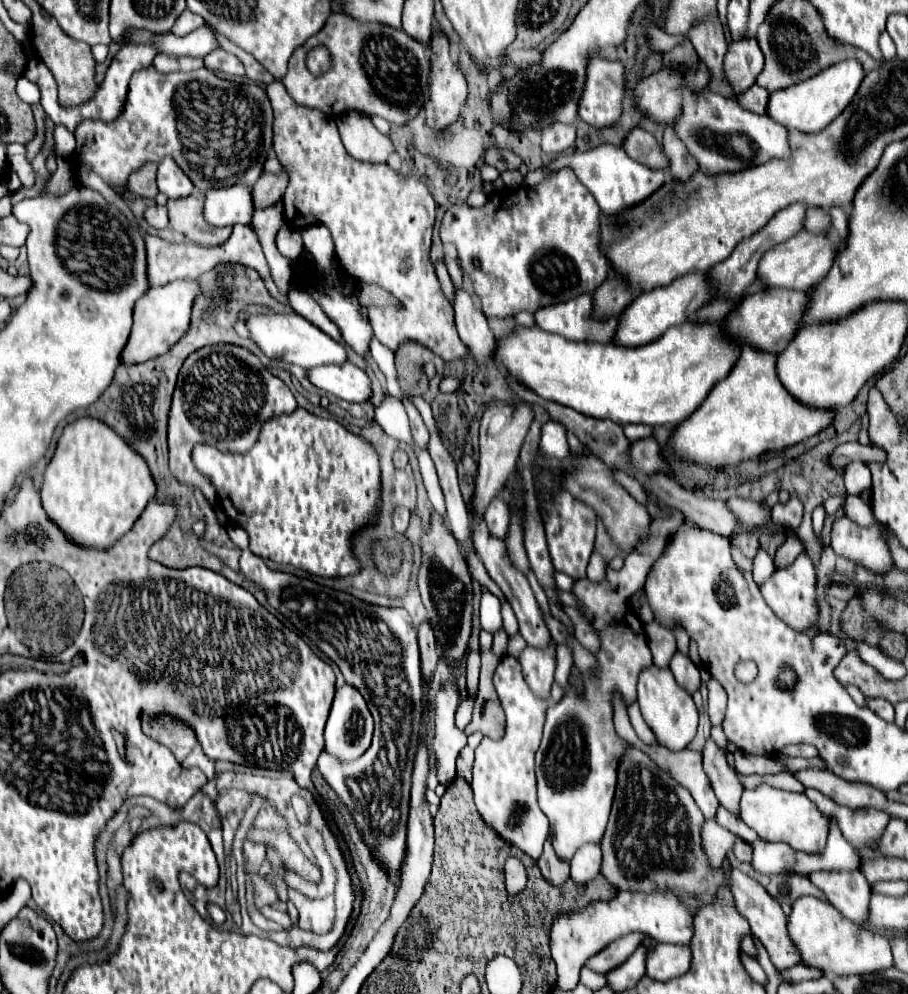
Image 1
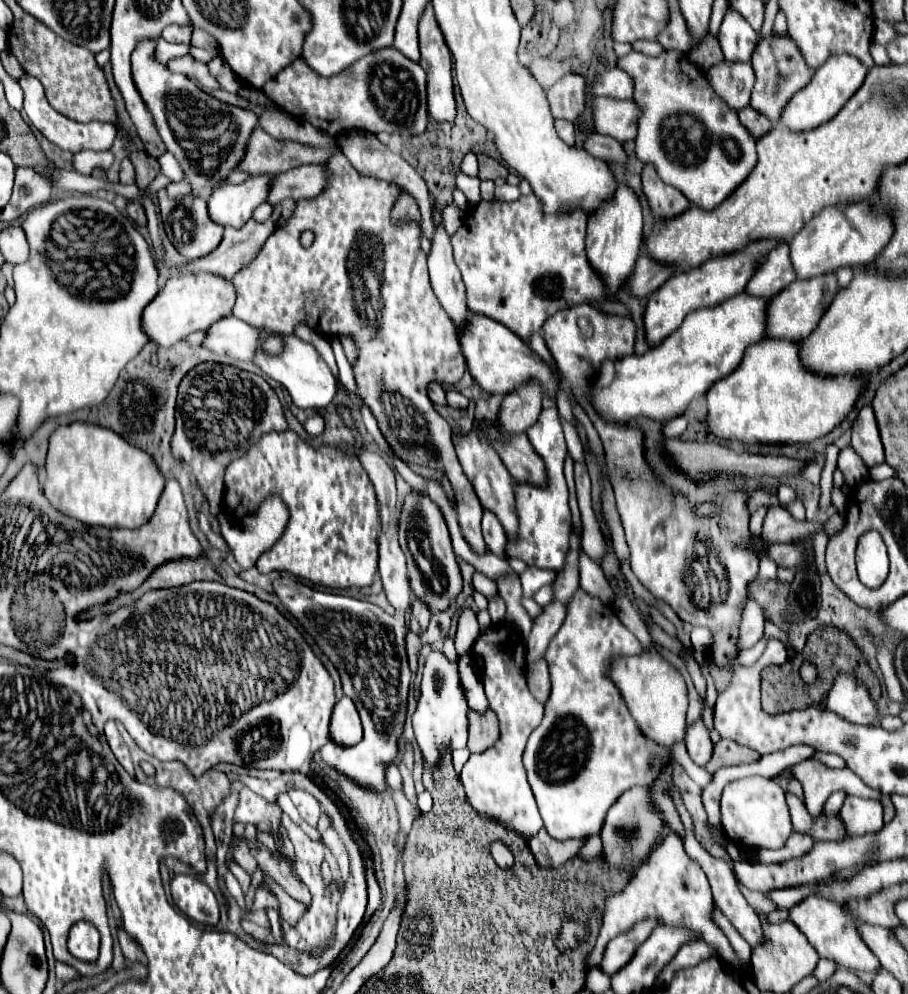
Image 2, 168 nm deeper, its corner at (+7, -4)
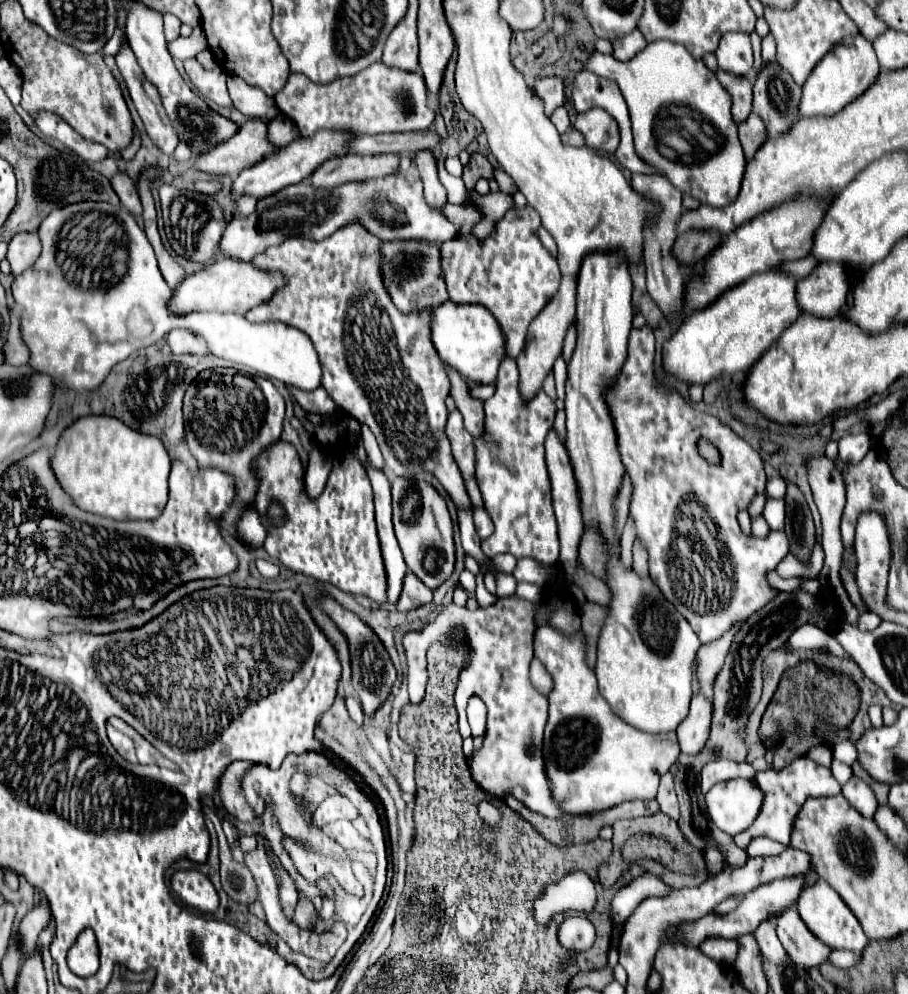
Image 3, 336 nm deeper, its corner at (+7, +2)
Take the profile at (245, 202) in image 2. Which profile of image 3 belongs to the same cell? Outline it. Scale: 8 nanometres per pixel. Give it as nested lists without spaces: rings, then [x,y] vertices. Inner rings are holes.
[[[322,130],[318,134],[314,134],[312,138],[298,138],[292,144],[284,146],[280,152],[270,154],[268,158],[264,158],[262,162],[258,162],[252,168],[246,168],[244,172],[240,172],[234,182],[232,182],[232,200],[234,204],[238,204],[240,196],[252,196],[252,198],[266,198],[266,194],[276,194],[278,190],[290,186],[290,184],[298,184],[302,180],[306,180],[324,160],[330,160],[334,156],[344,156],[348,152],[348,140],[350,134],[346,132],[328,132]]]

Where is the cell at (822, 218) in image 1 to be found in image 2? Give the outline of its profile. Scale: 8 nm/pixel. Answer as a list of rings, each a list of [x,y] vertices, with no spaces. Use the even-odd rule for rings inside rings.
[[[782,242],[776,250],[768,254],[764,268],[756,270],[754,278],[746,286],[746,292],[752,296],[772,298],[794,280],[796,280],[796,274],[790,268],[789,245]]]

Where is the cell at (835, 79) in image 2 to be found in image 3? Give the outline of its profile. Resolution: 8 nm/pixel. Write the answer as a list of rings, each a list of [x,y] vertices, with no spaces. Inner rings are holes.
[[[856,36],[844,40],[842,44],[834,46],[810,72],[808,80],[804,82],[804,92],[800,100],[800,116],[832,116],[840,112],[846,104],[862,94],[878,76],[878,60],[864,36]]]

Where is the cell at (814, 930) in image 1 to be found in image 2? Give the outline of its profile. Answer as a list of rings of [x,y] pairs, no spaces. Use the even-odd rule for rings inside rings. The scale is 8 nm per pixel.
[[[808,896],[800,904],[796,904],[790,910],[792,922],[804,932],[808,942],[816,948],[820,958],[834,960],[840,968],[848,970],[862,970],[862,972],[874,972],[878,970],[878,958],[870,952],[870,948],[864,944],[864,940],[858,936],[854,920],[846,914],[844,906],[836,900],[822,898],[822,896]]]

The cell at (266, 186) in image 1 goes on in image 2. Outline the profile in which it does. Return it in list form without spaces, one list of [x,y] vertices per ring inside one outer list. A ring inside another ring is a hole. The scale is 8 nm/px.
[[[304,164],[302,168],[292,168],[274,176],[274,188],[270,190],[270,204],[278,204],[286,198],[310,200],[328,188],[326,168],[316,164]]]

